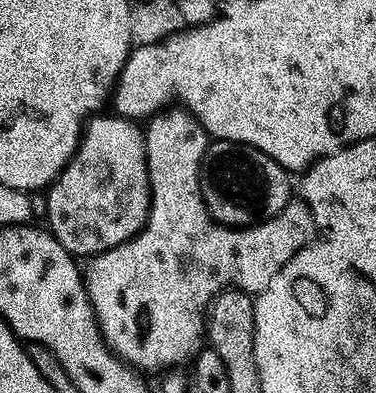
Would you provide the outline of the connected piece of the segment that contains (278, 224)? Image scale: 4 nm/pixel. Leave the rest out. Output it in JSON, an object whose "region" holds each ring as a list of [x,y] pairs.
{"region":[[[167,107],[145,122],[144,132],[150,176],[150,214],[146,226],[132,239],[89,258],[84,280],[107,347],[132,368],[151,375],[189,366],[204,348],[208,310],[215,297],[231,287],[251,295],[261,293],[292,255],[315,240],[316,230],[310,209],[301,199],[292,199],[279,213],[253,225],[221,225],[206,210],[202,198],[202,161],[208,144],[206,128],[185,109]]]}

